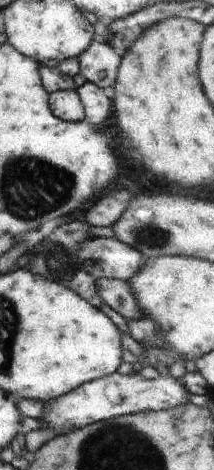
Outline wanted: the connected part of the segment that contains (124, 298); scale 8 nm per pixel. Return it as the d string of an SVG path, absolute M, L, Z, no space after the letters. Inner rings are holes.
M97 279L94 288L101 301L123 319L139 320L145 317L145 314L139 310L139 306L135 304L135 298L127 282L116 279Z

